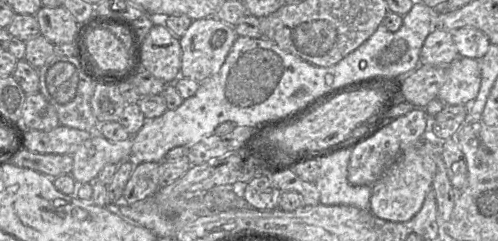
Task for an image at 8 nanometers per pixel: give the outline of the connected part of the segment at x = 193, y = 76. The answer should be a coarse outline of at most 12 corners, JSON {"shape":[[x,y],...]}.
{"shape":[[215,17],[179,38],[181,77],[217,73],[237,36]]}

